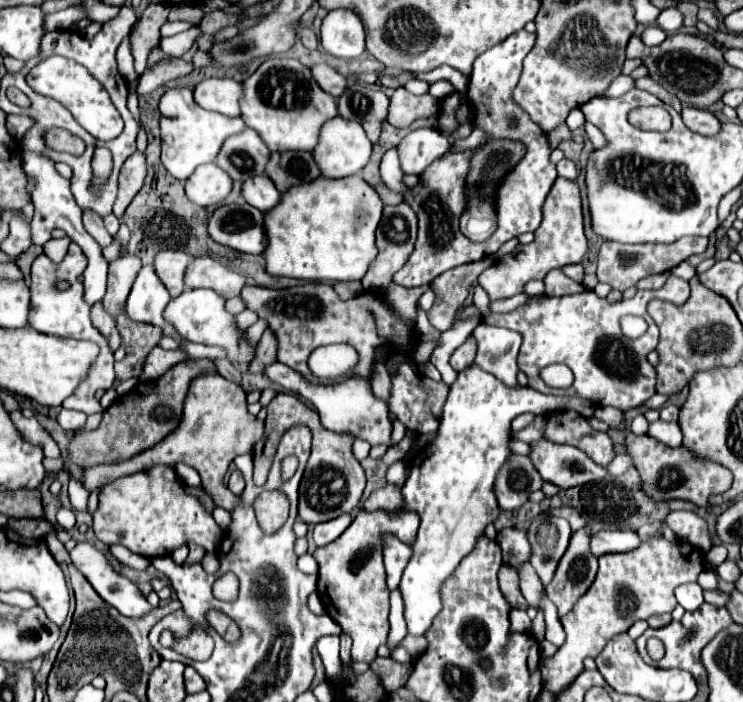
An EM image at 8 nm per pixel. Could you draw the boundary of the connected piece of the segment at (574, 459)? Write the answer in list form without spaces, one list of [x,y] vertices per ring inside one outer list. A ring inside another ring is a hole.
[[[549,440],[537,442],[537,446],[531,446],[529,458],[545,482],[563,490],[607,476],[603,466],[595,464],[585,452],[569,444],[553,444]]]

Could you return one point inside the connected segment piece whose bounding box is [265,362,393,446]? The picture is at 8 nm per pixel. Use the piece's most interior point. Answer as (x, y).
(350, 407)

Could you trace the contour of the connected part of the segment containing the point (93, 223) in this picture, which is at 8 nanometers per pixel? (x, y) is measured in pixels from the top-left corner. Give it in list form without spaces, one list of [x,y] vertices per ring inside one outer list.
[[[85,210],[85,212],[83,212],[83,226],[85,226],[85,230],[97,240],[97,244],[99,244],[101,248],[105,248],[105,246],[111,244],[113,236],[105,230],[103,220],[101,220],[99,214],[95,214],[95,212],[91,212],[91,210]]]

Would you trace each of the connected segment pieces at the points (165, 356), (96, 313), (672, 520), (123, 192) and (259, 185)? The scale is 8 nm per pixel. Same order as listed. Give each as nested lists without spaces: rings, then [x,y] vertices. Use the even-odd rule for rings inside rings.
[[[155,348],[149,358],[147,358],[147,364],[143,368],[143,374],[141,374],[141,380],[155,380],[159,378],[161,374],[165,374],[173,364],[179,364],[179,362],[187,362],[191,358],[187,358],[187,354],[183,354],[181,350],[173,352],[173,350],[163,350],[163,348]]]
[[[97,302],[93,308],[91,308],[91,322],[97,330],[101,330],[101,334],[105,334],[105,338],[109,340],[109,348],[117,350],[121,346],[121,336],[115,328],[115,320],[101,308],[101,302]]]
[[[672,511],[665,516],[665,524],[671,528],[675,536],[703,552],[711,550],[709,528],[703,518],[699,518],[693,511]]]
[[[135,152],[121,168],[121,174],[119,174],[119,194],[117,194],[117,200],[113,204],[113,214],[117,218],[123,216],[125,208],[131,204],[133,196],[141,190],[143,186],[143,180],[145,180],[145,154],[141,152]]]
[[[257,176],[257,178],[249,178],[243,182],[241,186],[243,198],[259,208],[261,212],[271,210],[279,200],[281,200],[281,192],[275,188],[275,184],[267,178],[267,176]]]

